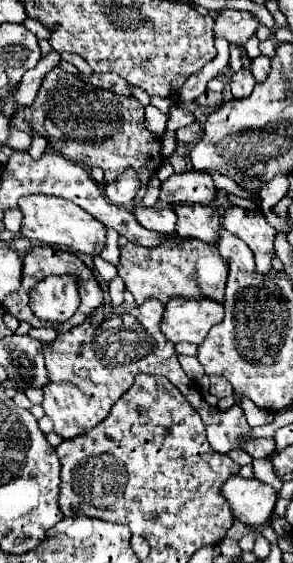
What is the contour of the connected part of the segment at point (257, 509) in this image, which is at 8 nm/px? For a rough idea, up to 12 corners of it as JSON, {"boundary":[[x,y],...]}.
{"boundary":[[229,477],[221,493],[235,519],[265,525],[277,493],[259,479]]}

